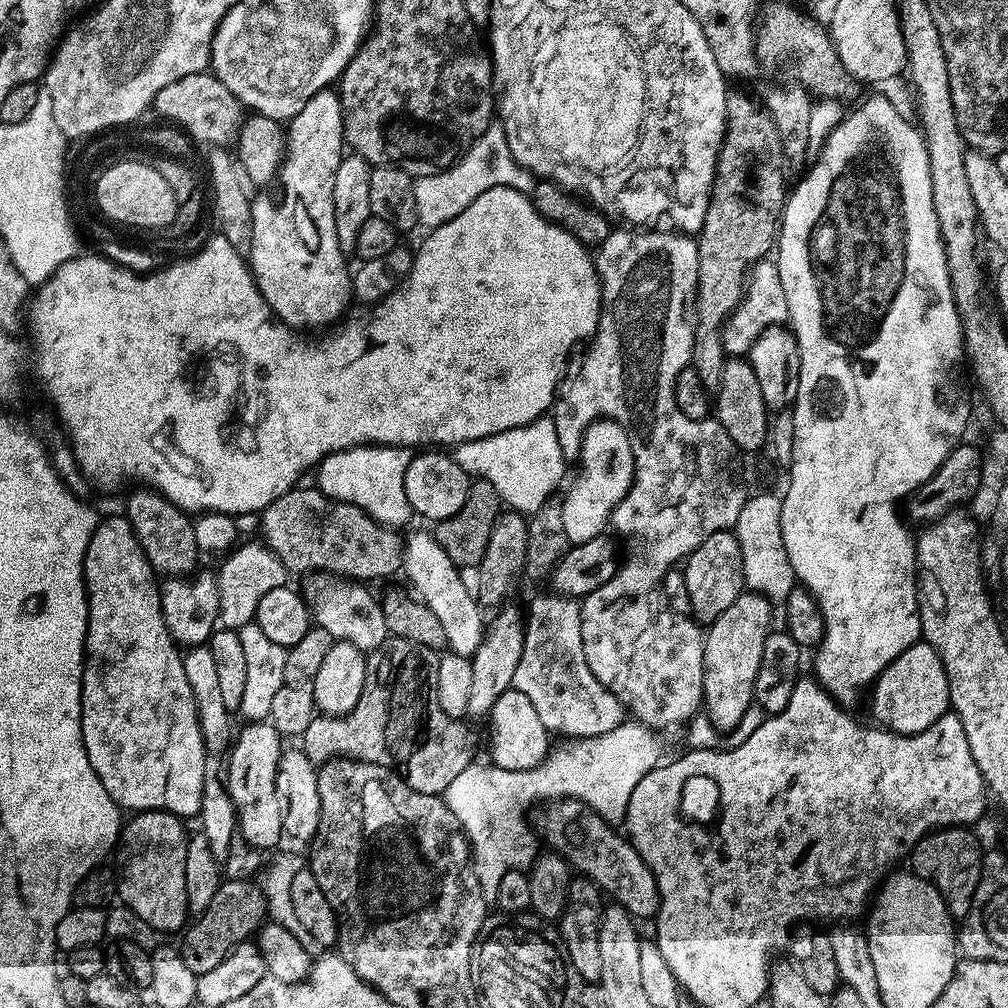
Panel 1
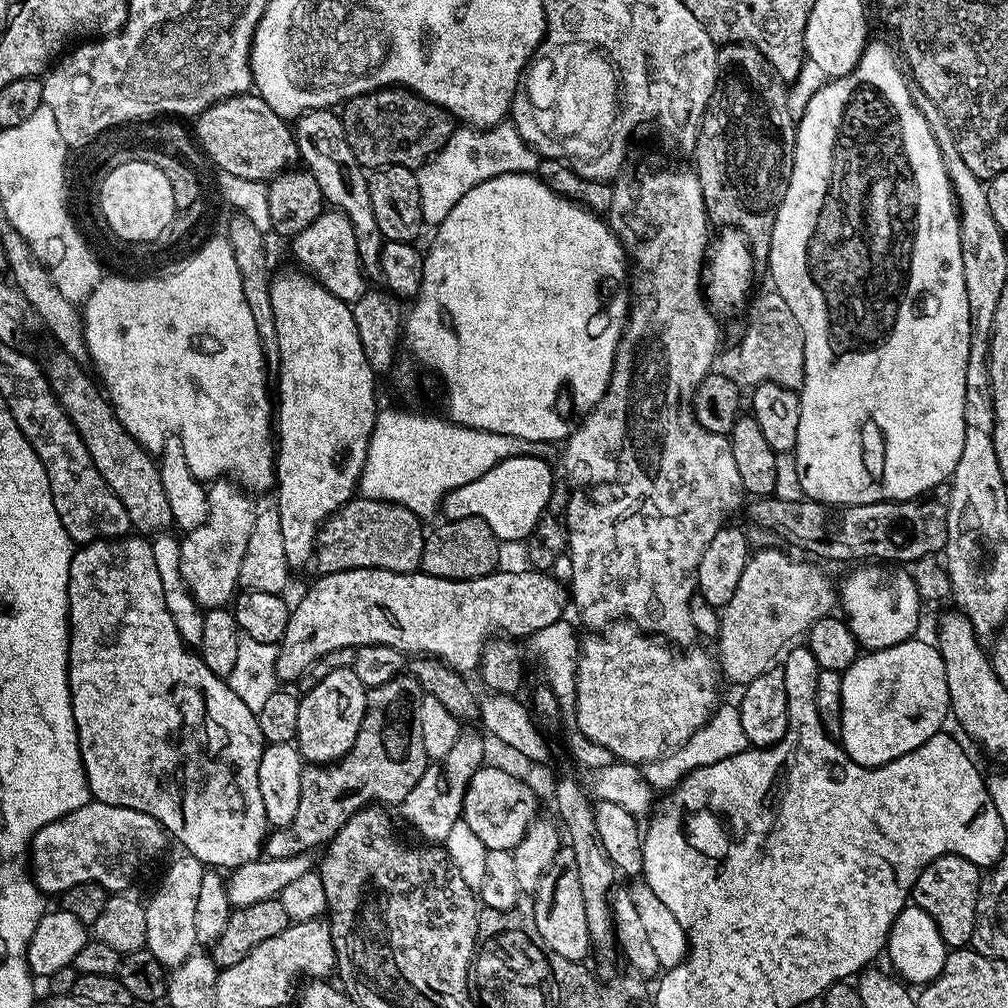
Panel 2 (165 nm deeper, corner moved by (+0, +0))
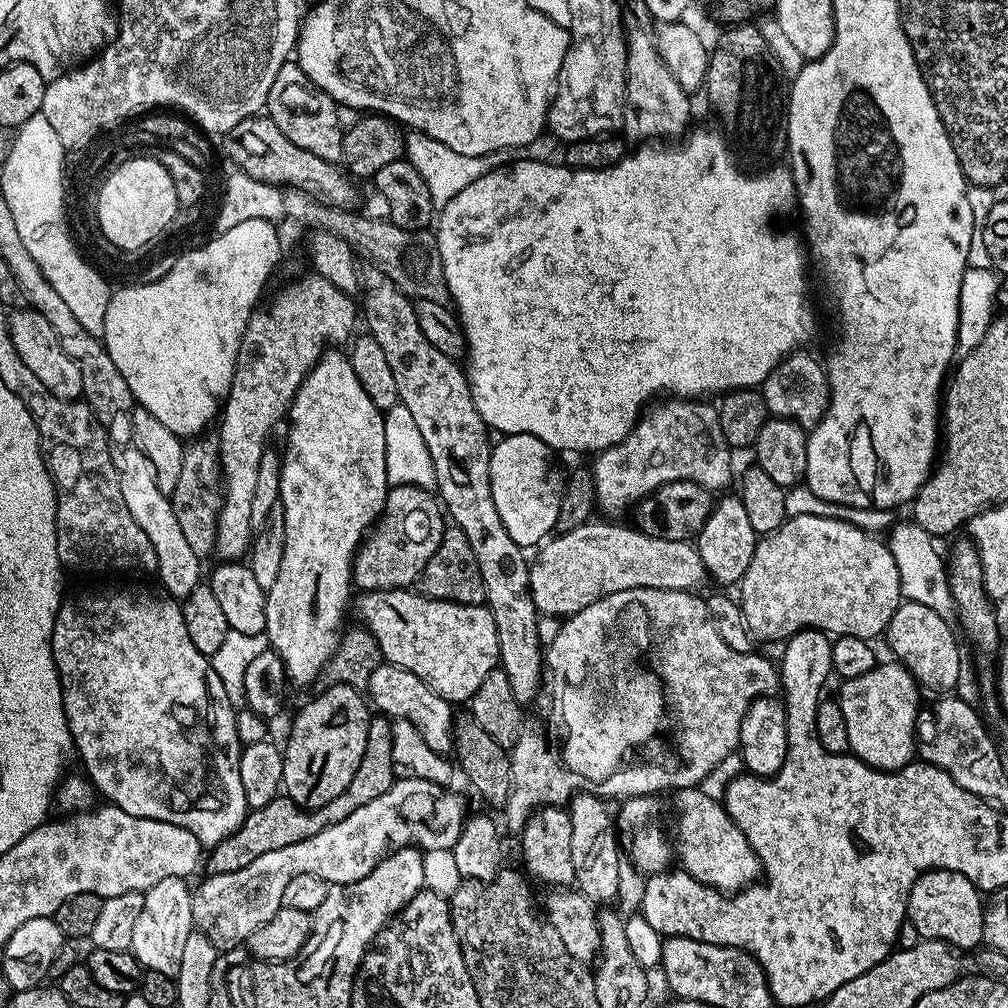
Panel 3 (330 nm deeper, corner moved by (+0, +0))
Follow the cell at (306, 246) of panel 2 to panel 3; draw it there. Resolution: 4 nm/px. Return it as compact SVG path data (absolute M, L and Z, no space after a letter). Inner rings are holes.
M309 275L286 285L273 298L269 308L261 307L253 312L246 330L240 336L234 378L228 399L218 417L224 504L218 514L214 552L224 562L236 562L247 557L252 547L254 529L250 520L250 506L253 505L257 485L258 462L269 443L268 435L272 427L285 419L306 374L320 361L331 345L328 343L331 340L347 341L357 331L357 301L326 278Z

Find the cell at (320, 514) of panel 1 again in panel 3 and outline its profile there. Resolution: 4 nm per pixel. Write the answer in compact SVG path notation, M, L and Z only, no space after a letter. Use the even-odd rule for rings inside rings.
M394 484L387 493L380 517L360 541L352 559L352 583L361 593L411 589L426 570L426 562L430 562L434 550L438 550L446 527L442 505L429 489Z

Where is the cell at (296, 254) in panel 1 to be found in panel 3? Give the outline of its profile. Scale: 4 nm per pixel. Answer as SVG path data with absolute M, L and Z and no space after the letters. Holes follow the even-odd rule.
M325 351L320 361L309 370L302 386L296 392L291 408L286 413L286 425L288 424L288 457L283 457L281 468L281 488L279 503L284 507L284 521L286 522L286 550L282 550L282 567L278 570L278 579L274 586L266 590L266 626L264 635L267 636L271 651L277 652L284 663L284 674L289 681L296 684L315 685L316 676L328 665L330 657L336 653L336 647L340 644L340 637L344 624L344 611L349 611L350 597L354 592L352 583L352 559L356 556L356 549L360 541L368 535L388 497L386 491L386 477L384 474L384 418L378 414L374 402L370 402L370 394L362 390L358 382L358 374L354 374L351 359L346 358L340 352Z

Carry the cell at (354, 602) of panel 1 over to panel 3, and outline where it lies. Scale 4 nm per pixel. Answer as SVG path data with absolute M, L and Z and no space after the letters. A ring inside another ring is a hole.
M382 662L378 666L378 670L374 670L374 674L370 674L366 696L377 713L392 720L410 722L410 726L414 726L414 730L418 730L418 734L422 734L422 739L426 742L426 746L430 746L430 750L445 754L453 751L453 705L438 694L434 694L434 690L430 690L430 686L426 686L426 682L422 682L414 674L410 674L410 670L402 670L398 666Z

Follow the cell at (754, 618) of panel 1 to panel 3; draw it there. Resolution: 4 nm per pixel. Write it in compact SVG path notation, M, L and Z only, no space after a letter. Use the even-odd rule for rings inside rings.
M811 514L788 517L778 530L757 539L754 558L746 566L738 591L744 621L757 641L784 642L803 628L815 628L833 637L853 636L872 642L875 636L883 637L887 633L890 618L894 618L902 603L898 565L883 539L838 518Z

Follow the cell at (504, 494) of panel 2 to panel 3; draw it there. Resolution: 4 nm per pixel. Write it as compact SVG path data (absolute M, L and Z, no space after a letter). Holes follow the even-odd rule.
M530 434L504 436L492 445L490 482L494 494L494 506L498 510L498 518L502 518L502 526L506 526L506 534L510 534L510 538L514 538L514 542L518 542L520 548L537 546L553 535L565 486L565 481L562 476L560 480L560 472L556 469L555 458L557 459L554 449Z

